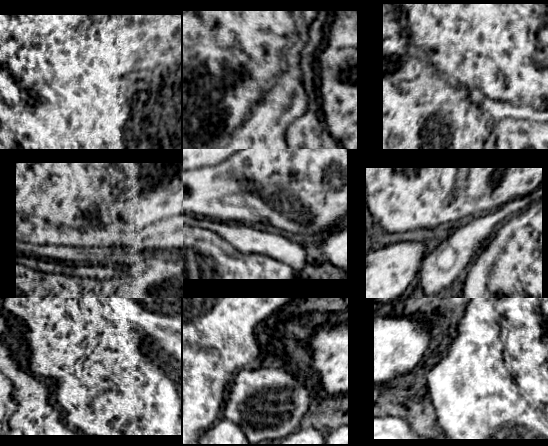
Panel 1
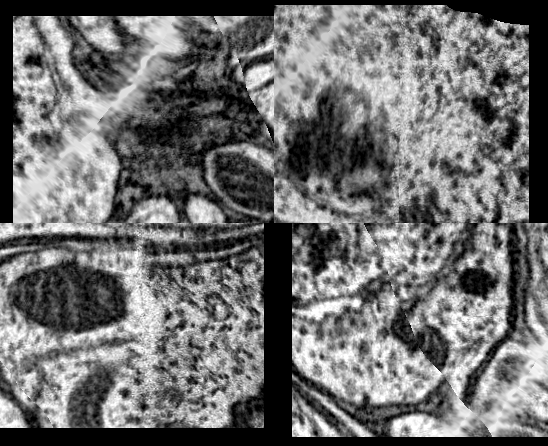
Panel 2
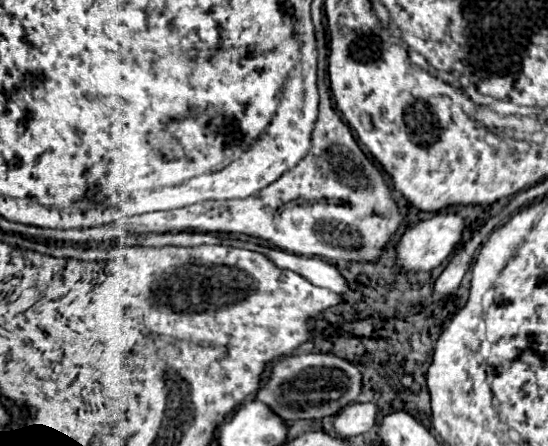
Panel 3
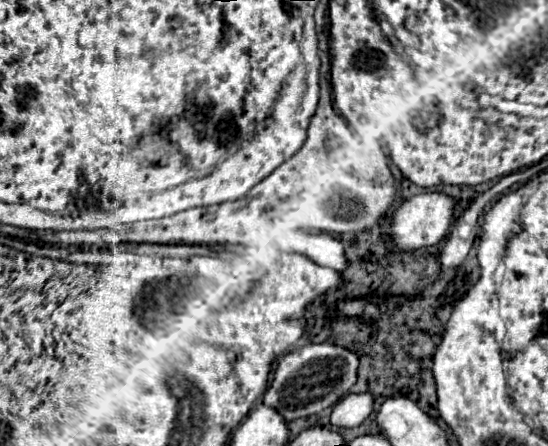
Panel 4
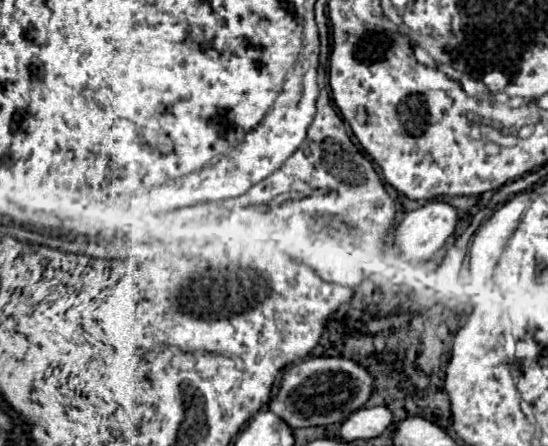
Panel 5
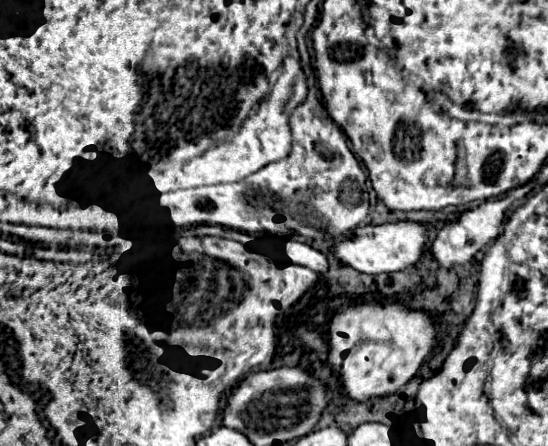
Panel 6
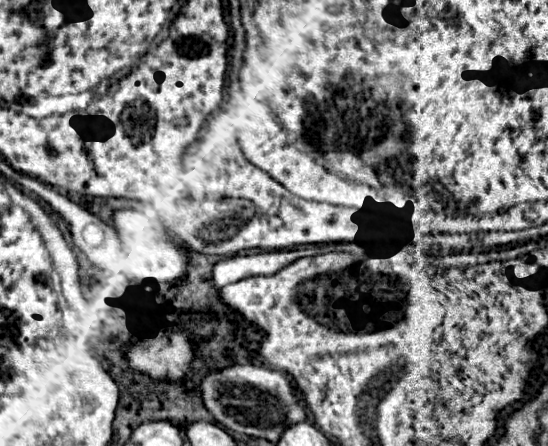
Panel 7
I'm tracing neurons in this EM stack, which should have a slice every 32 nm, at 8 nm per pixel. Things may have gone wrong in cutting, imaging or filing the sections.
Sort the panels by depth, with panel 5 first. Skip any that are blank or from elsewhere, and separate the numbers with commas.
5, 3, 4, 2, 7, 1, 6

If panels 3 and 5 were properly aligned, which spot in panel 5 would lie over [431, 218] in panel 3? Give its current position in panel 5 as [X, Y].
[418, 208]

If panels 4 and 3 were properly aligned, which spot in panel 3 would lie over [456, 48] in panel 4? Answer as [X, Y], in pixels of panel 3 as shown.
[440, 27]

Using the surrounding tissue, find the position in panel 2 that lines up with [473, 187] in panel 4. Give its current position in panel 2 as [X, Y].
[357, 408]

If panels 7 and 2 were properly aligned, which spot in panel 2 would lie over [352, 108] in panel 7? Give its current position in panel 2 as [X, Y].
[336, 130]

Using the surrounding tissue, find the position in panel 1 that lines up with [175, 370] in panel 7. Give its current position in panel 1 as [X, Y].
[337, 375]

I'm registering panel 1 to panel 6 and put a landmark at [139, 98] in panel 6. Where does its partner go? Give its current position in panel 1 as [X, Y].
[127, 111]

